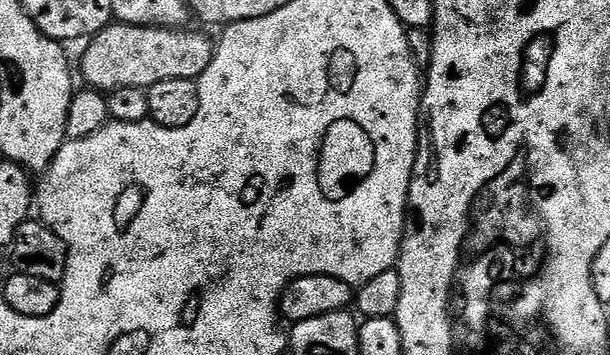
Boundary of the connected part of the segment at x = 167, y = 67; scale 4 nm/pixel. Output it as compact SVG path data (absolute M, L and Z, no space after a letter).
M112 23L103 29L83 52L83 80L88 89L102 94L124 90L146 90L166 80L198 81L213 55L210 44L199 32L170 28L136 28Z

